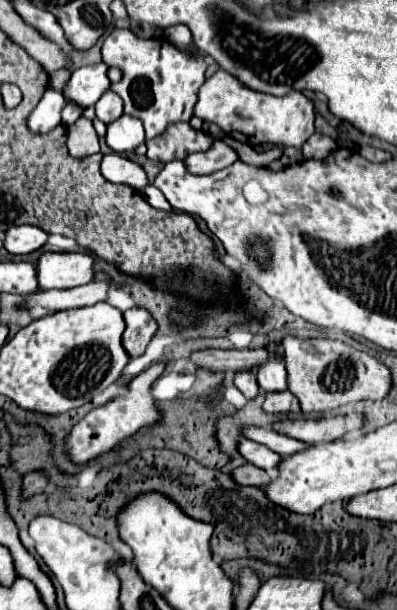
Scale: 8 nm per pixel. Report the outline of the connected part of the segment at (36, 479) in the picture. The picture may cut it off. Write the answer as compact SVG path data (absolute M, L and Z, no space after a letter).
M30 471L26 477L24 477L24 495L30 497L34 493L42 493L44 487L48 485L48 475L44 471Z

